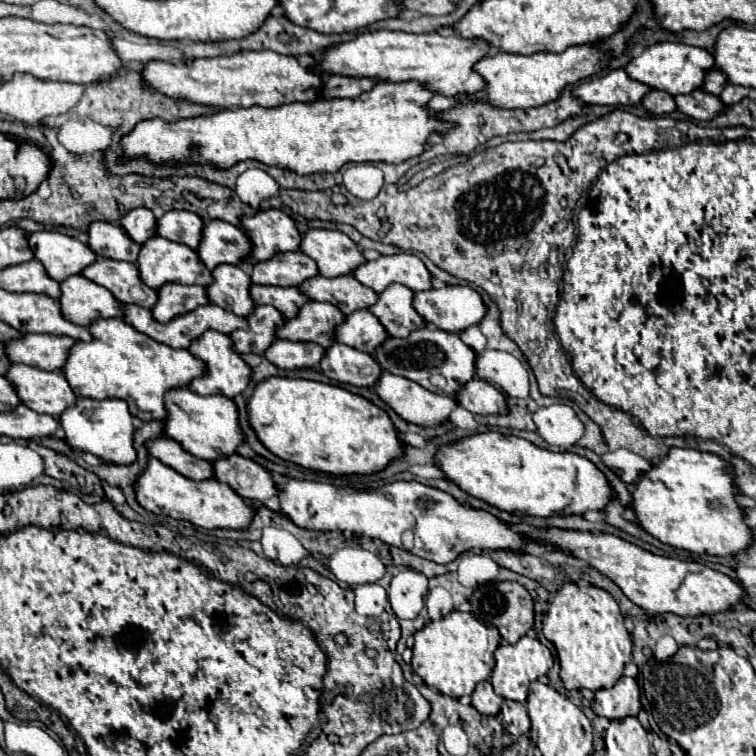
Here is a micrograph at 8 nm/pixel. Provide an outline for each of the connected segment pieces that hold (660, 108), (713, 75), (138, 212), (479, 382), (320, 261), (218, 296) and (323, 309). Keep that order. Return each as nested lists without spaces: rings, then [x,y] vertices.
[[[650,90],[644,98],[642,98],[642,108],[648,110],[654,116],[662,116],[662,114],[670,114],[676,110],[674,98],[666,92],[660,90]]]
[[[712,70],[712,72],[708,72],[708,74],[704,76],[702,92],[710,92],[712,96],[718,96],[726,84],[728,84],[726,74],[724,74],[724,72],[718,72],[718,70]]]
[[[148,208],[130,210],[126,216],[122,216],[120,226],[128,234],[128,238],[138,244],[156,236],[156,218]]]
[[[482,378],[470,380],[470,384],[466,384],[466,388],[456,392],[452,398],[472,414],[504,414],[508,410],[504,394]]]
[[[308,228],[302,234],[300,252],[310,256],[316,262],[318,272],[326,278],[350,274],[356,266],[366,262],[360,248],[338,230]]]
[[[218,264],[212,270],[212,282],[206,286],[210,304],[216,304],[236,316],[248,316],[254,310],[250,298],[250,276],[234,264]]]
[[[310,300],[298,310],[296,318],[284,320],[284,324],[276,328],[276,336],[284,338],[284,340],[292,340],[292,342],[316,342],[322,348],[328,348],[334,342],[334,328],[342,320],[344,320],[344,314],[338,308],[334,308],[332,304],[322,304],[322,302]]]

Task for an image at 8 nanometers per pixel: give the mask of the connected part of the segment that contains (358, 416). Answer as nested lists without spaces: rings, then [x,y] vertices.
[[[270,376],[258,382],[246,400],[248,424],[278,458],[328,474],[372,474],[402,454],[388,414],[340,386]]]

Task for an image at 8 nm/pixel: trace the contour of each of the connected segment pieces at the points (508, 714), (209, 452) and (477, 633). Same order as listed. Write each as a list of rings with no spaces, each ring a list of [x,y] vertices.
[[[504,700],[504,706],[500,710],[500,718],[502,718],[502,726],[512,736],[520,736],[520,734],[530,732],[530,718],[528,718],[524,704],[520,704],[520,702]]]
[[[172,388],[164,396],[166,420],[164,436],[176,440],[186,452],[202,460],[218,460],[236,452],[238,444],[244,442],[244,436],[238,428],[238,408],[226,396],[200,396],[188,388]]]
[[[450,612],[448,616],[426,624],[414,634],[412,668],[438,692],[460,698],[470,696],[478,682],[486,680],[494,668],[494,650],[500,644],[500,634],[494,626],[484,626],[470,612]]]

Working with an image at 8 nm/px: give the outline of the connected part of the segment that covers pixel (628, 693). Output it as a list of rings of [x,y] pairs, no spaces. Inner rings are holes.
[[[622,676],[610,690],[596,690],[592,710],[610,720],[636,716],[640,712],[640,690],[636,680]]]

